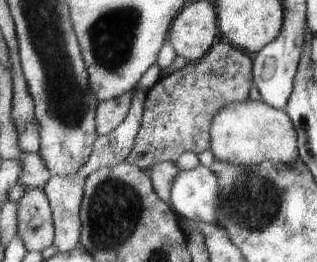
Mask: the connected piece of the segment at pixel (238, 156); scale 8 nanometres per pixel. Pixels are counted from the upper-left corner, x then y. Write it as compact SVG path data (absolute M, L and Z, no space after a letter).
M249 100L235 103L221 111L212 127L212 150L217 161L235 163L241 167L261 163L297 163L300 155L300 136L288 110L280 110L265 101Z

